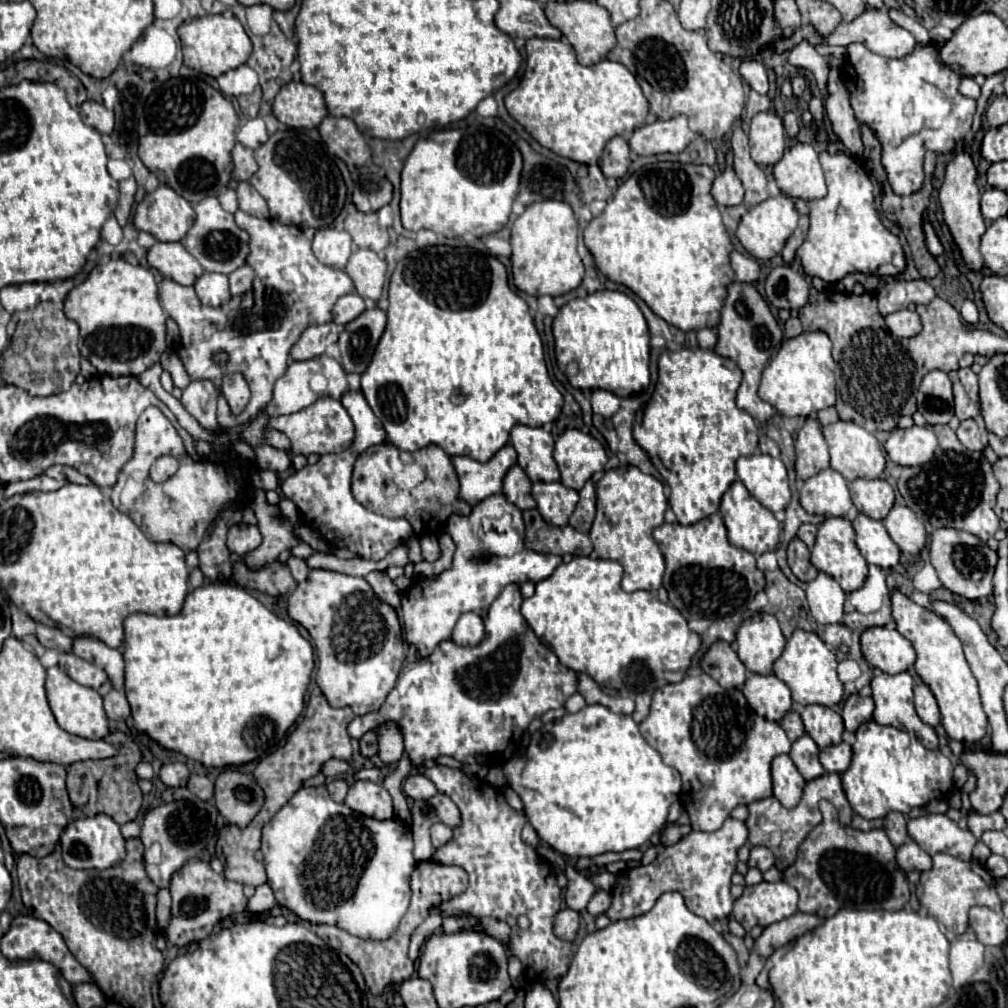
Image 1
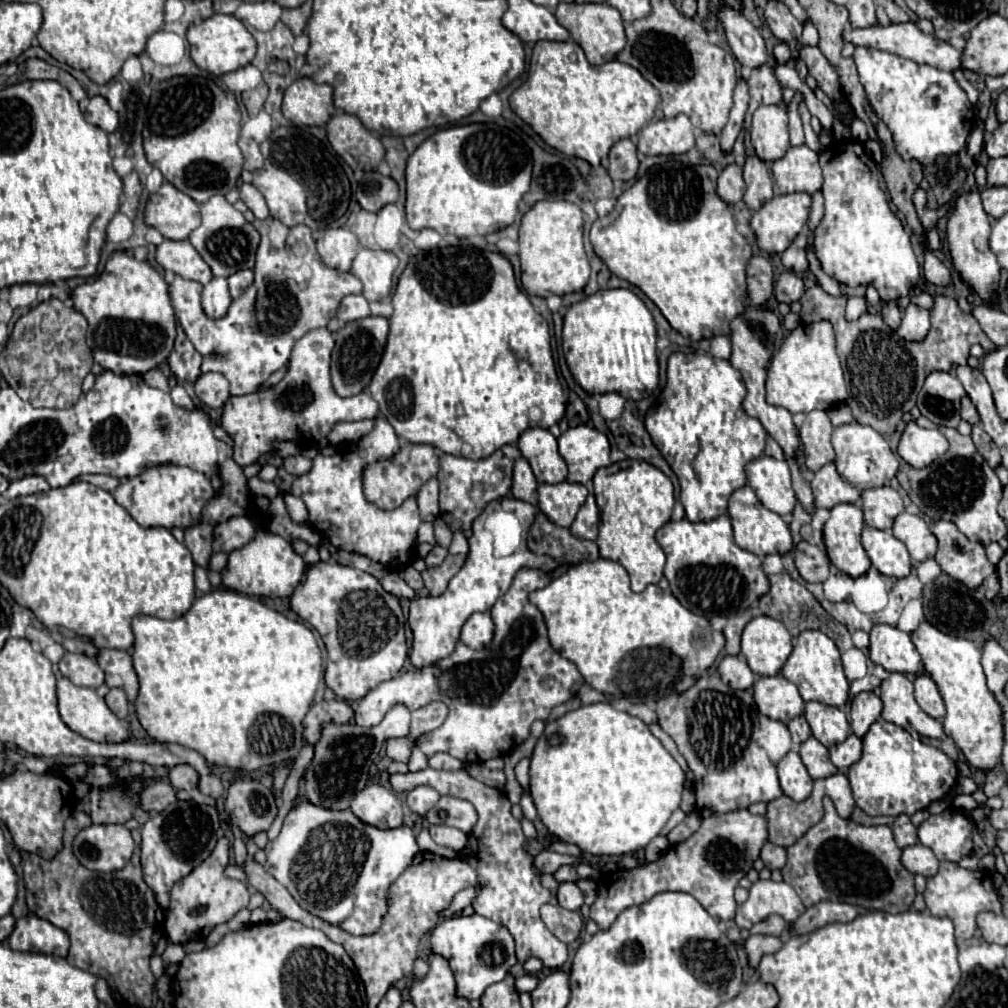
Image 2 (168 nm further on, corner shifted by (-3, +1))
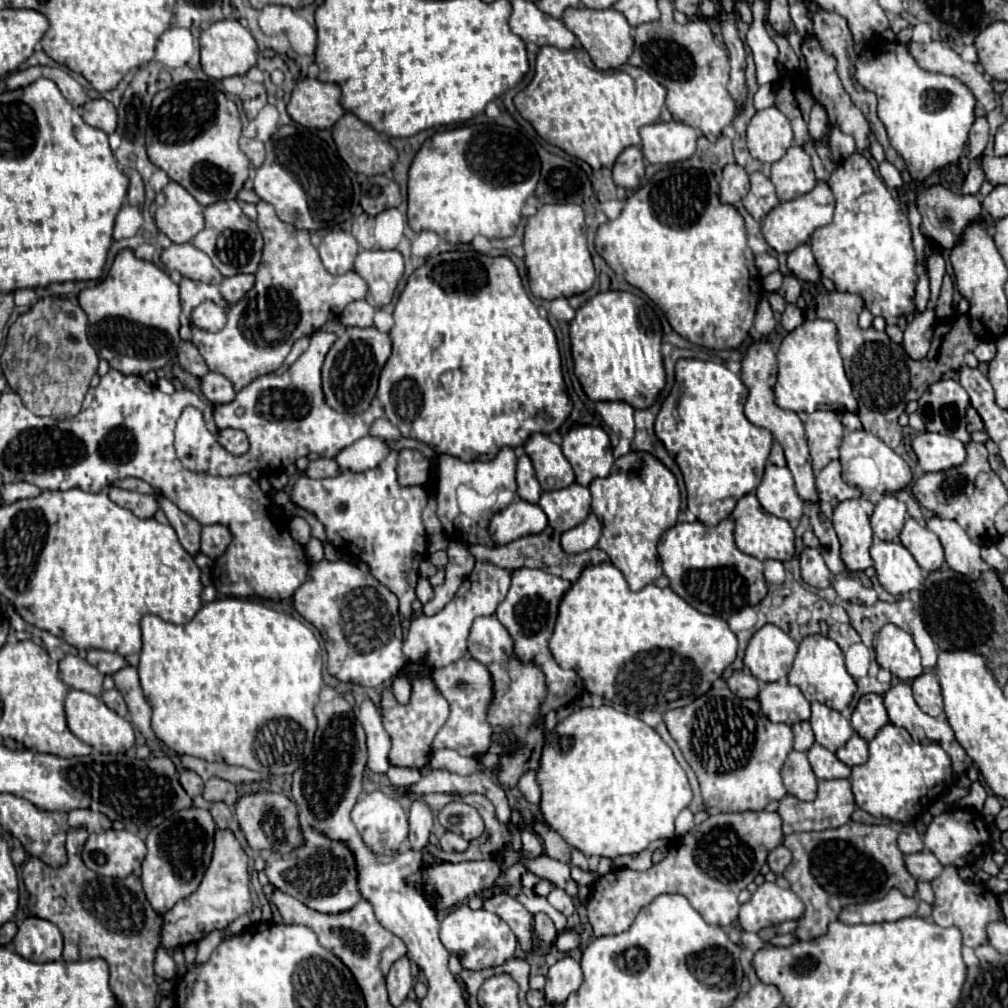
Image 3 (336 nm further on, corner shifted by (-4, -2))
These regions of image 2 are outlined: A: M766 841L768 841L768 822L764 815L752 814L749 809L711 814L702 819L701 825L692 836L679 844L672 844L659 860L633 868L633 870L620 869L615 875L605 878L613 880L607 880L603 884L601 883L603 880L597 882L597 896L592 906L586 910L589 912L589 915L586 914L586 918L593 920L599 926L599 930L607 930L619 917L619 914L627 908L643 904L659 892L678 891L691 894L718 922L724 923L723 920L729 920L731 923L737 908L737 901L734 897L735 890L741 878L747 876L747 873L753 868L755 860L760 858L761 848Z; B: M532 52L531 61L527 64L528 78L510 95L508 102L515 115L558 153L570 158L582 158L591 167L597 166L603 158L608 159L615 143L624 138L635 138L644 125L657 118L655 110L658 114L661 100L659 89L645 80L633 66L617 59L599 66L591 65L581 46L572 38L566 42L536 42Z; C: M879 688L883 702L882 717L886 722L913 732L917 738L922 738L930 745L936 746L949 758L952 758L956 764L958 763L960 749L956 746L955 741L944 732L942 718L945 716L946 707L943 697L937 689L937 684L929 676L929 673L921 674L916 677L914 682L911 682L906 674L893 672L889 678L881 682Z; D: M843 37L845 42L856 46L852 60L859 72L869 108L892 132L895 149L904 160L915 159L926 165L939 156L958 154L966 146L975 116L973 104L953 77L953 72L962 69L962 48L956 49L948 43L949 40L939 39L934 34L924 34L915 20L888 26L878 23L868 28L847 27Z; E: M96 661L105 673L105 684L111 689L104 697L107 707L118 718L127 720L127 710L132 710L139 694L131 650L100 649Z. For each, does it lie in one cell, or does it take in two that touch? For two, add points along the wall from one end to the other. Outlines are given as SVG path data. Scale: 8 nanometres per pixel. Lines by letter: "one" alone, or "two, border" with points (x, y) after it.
A: one
B: one
C: two, border (914, 682), (913, 697), (916, 703), (928, 715), (941, 721)
D: two, border (856, 46), (864, 45), (890, 51), (918, 63), (932, 65), (952, 73)
E: two, border (110, 688), (120, 687), (131, 707)

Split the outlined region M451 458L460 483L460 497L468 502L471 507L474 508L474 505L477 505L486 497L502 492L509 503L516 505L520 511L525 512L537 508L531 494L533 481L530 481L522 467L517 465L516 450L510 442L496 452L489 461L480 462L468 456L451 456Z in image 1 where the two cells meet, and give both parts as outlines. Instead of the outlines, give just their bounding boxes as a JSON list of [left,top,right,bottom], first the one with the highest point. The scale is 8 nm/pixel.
[[451,443,517,507],[501,464,537,512]]

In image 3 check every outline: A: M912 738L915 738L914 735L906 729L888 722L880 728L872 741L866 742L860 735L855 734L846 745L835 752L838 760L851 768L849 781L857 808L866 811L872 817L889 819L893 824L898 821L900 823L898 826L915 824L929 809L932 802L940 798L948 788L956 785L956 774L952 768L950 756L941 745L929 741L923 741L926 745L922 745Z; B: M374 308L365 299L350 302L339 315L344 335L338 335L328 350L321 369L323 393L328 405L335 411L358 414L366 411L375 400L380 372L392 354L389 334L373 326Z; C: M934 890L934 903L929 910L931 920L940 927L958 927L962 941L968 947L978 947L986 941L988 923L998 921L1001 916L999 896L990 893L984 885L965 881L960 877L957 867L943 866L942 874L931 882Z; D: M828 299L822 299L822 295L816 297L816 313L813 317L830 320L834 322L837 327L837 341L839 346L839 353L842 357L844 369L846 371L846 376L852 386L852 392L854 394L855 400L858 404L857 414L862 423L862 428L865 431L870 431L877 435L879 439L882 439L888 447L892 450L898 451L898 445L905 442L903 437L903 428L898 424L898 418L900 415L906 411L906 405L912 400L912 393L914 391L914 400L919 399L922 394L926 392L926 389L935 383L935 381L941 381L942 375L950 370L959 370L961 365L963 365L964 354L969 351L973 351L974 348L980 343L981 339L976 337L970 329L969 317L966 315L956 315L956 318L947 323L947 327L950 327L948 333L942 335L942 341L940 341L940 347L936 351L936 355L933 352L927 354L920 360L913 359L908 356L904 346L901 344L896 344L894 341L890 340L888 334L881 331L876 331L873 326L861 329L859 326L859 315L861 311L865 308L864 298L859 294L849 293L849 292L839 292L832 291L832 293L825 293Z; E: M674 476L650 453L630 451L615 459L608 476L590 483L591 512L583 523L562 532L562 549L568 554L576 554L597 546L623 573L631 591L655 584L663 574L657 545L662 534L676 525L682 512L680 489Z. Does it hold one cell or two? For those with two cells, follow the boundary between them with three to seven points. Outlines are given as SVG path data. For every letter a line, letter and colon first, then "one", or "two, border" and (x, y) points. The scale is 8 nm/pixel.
A: two, border (868, 742), (867, 758), (863, 763), (855, 764), (851, 768)
B: two, border (372, 326), (349, 325), (344, 328)
C: one
D: one
E: two, border (591, 512), (598, 518), (601, 525), (597, 545)

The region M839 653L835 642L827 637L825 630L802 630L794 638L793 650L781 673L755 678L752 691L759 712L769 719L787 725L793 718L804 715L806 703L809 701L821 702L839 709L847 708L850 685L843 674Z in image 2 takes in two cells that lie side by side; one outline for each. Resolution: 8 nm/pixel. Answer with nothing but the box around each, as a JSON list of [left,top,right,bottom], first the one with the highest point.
[[780,630,850,709],[752,673,806,725]]

